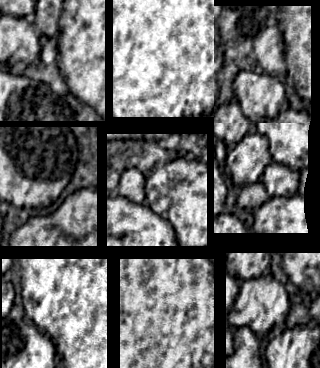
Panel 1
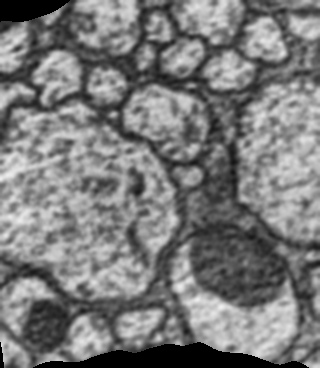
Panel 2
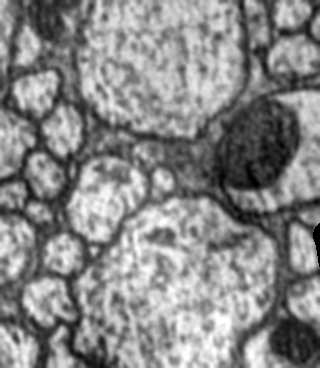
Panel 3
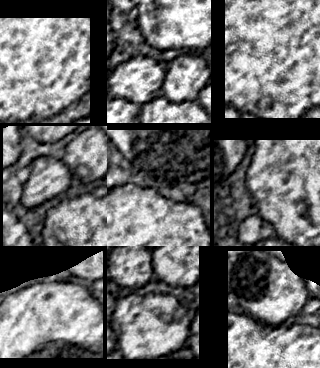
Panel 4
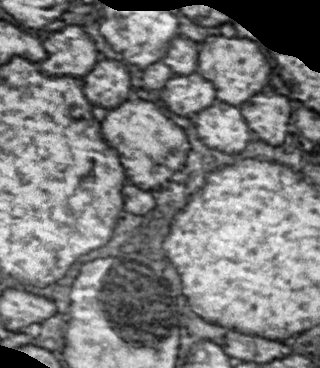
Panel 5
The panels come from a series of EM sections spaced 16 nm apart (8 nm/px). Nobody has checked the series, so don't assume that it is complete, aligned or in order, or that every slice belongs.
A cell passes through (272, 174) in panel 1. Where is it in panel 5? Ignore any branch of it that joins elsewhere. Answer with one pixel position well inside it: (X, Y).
(182, 56)

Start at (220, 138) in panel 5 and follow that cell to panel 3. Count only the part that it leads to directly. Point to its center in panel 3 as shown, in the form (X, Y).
(61, 133)

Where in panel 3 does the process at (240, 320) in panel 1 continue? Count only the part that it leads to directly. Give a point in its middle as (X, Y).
(46, 300)

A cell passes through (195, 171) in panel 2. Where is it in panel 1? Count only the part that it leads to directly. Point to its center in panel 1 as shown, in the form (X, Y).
(131, 184)

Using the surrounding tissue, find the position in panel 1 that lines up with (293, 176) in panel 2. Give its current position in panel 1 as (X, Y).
(136, 64)

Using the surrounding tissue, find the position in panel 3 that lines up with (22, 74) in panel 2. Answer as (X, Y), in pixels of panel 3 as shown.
(42, 336)

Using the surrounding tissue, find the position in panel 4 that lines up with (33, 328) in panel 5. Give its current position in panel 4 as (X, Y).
(24, 176)

